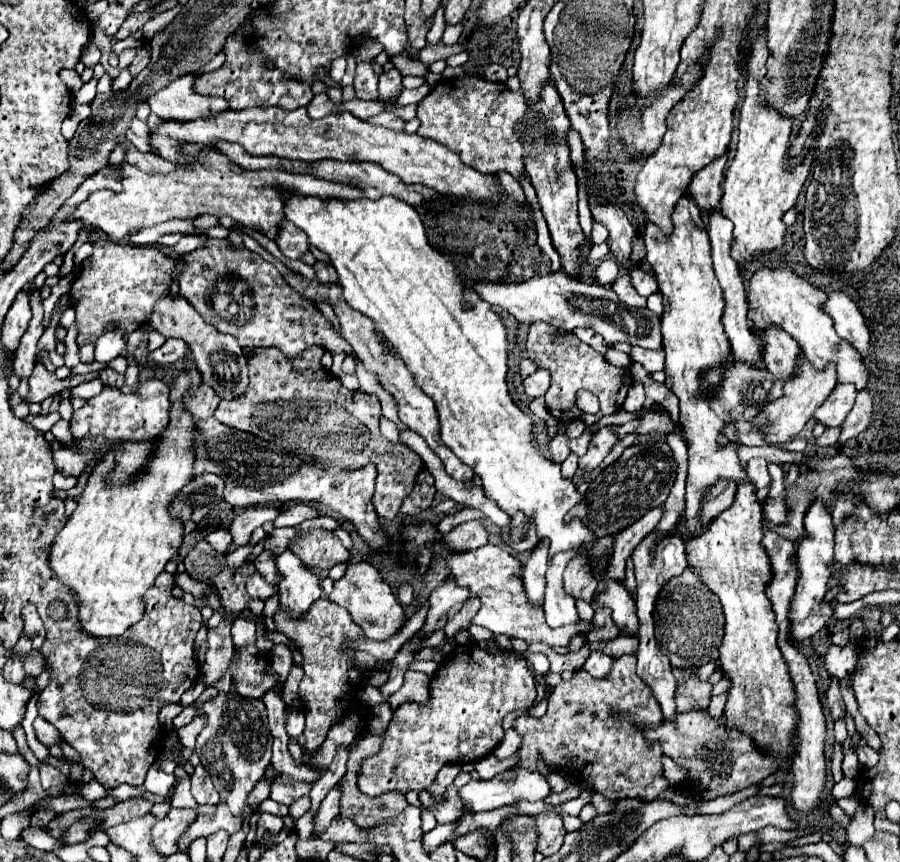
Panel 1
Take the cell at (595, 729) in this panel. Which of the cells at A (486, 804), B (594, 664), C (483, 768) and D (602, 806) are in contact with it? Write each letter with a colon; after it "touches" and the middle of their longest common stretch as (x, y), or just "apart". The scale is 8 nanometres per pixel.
A: touches (528, 769)
B: touches (602, 676)
C: touches (519, 759)
D: touches (606, 796)

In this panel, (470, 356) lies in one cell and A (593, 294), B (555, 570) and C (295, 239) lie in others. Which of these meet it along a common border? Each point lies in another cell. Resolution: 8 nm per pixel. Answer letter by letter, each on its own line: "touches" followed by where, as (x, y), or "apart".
A: touches (480, 296)
B: touches (566, 550)
C: touches (300, 229)

